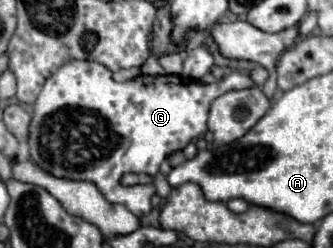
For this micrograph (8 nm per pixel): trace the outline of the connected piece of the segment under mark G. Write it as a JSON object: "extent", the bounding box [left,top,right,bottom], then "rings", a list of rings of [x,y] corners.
{"extent":[28,60,252,218],"rings":[[[70,60],[46,80],[36,98],[28,138],[30,156],[58,178],[94,182],[108,202],[124,204],[134,216],[142,218],[152,210],[150,198],[156,194],[154,184],[124,188],[118,182],[120,176],[124,172],[156,176],[160,164],[170,154],[184,150],[208,130],[206,120],[214,98],[252,86],[252,78],[240,72],[232,72],[214,84],[170,74],[140,74],[134,80],[116,82],[110,70],[98,62]]]}

